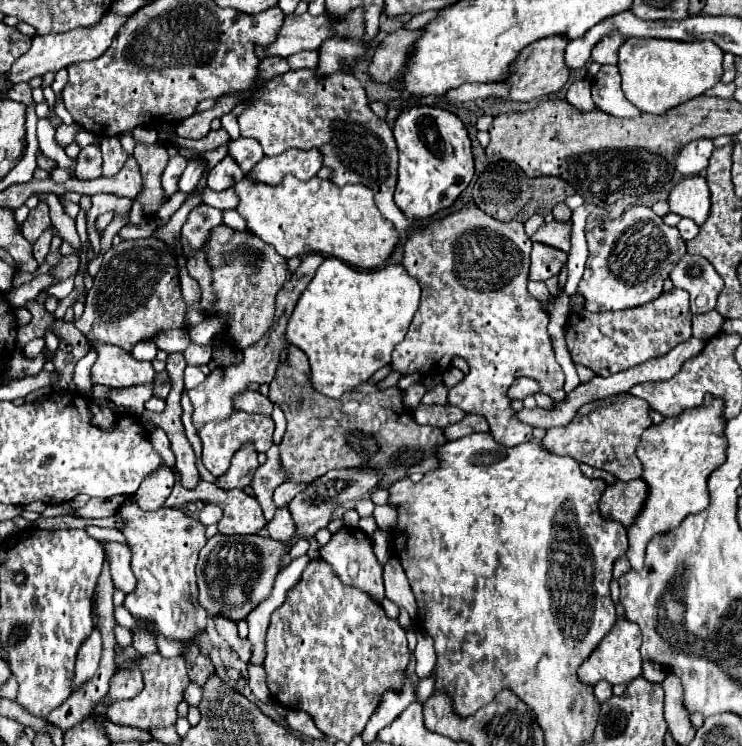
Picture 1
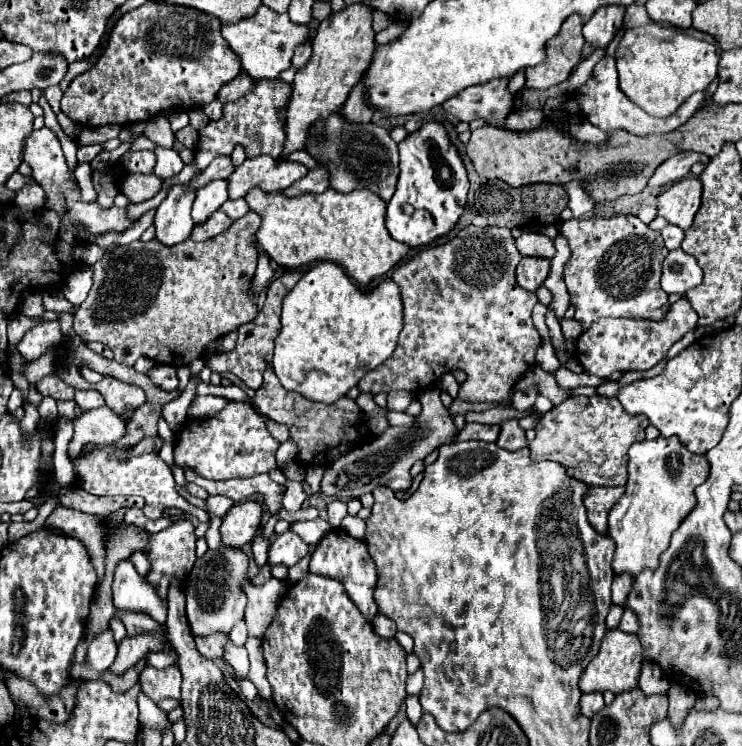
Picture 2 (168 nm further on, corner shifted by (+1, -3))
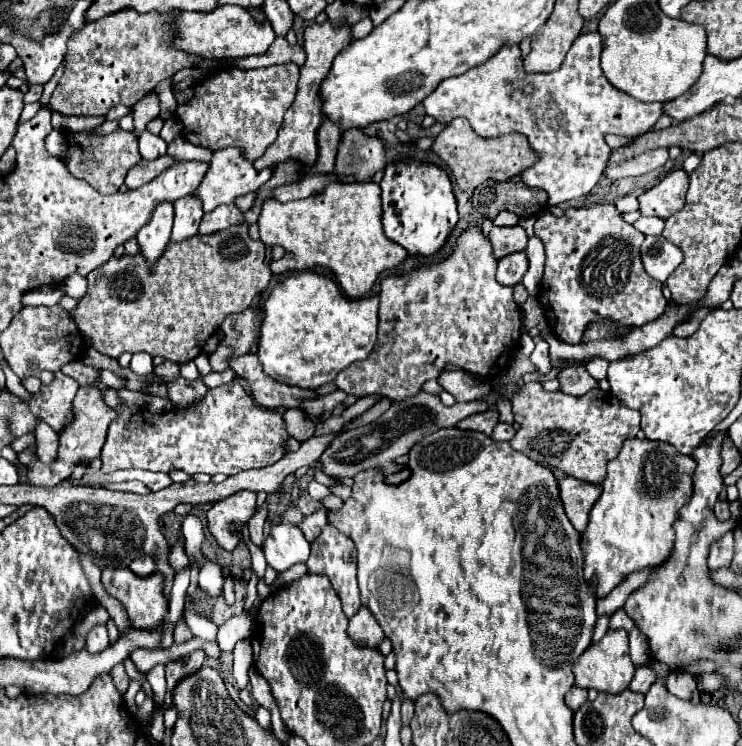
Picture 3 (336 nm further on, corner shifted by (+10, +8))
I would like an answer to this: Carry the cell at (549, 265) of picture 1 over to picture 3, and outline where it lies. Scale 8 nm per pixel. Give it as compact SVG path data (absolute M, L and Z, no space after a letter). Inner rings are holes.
M514 253L514 255L506 255L498 261L498 269L496 269L496 281L500 285L508 285L514 287L516 283L522 281L524 273L528 271L528 259L526 253Z

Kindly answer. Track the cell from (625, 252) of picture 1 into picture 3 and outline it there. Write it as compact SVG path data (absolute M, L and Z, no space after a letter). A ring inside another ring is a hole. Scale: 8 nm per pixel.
M612 203L608 205L594 205L594 207L582 207L582 209L566 209L564 217L554 217L552 213L544 213L538 217L534 225L536 237L542 239L544 251L546 251L546 267L544 277L538 293L538 301L544 309L544 315L548 319L548 325L564 343L580 343L582 333L590 321L618 321L618 325L630 325L640 327L654 319L658 319L668 301L662 295L662 283L654 281L642 267L640 261L640 243L644 241L644 235L638 233L630 223L622 219L622 215L616 211Z

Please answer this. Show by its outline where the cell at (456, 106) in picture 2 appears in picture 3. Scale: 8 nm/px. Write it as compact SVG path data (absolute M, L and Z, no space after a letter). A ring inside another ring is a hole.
M596 31L582 33L574 41L564 65L558 71L526 73L522 67L520 47L504 45L494 57L490 57L490 61L484 61L482 65L470 69L470 73L442 81L438 89L422 101L422 105L426 115L434 117L436 123L450 123L454 117L464 117L470 121L470 127L482 137L496 137L508 133L526 135L530 147L536 149L538 159L534 165L520 173L520 179L528 187L544 189L548 193L550 205L560 205L564 201L588 195L598 183L598 179L602 177L602 169L610 159L610 147L604 141L608 133L638 137L646 133L662 115L662 103L636 101L634 97L618 91L608 83L600 69L600 51L602 37Z

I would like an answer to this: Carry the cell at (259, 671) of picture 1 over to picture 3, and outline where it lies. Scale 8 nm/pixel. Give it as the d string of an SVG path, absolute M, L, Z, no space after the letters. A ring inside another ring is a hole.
M188 599L184 603L184 621L190 627L190 631L194 633L194 637L200 637L200 639L206 639L206 641L216 641L218 627L212 621L208 621L206 617L196 615L196 611L188 603Z

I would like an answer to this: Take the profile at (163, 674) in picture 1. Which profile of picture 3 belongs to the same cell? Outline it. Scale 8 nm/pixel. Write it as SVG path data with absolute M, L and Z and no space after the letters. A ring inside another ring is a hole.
M156 665L152 671L146 675L152 693L154 693L154 705L164 705L164 695L166 695L166 677L164 677L164 665Z

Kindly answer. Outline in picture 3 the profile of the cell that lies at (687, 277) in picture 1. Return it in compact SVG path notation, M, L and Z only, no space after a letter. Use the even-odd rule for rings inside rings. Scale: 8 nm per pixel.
M662 235L646 237L640 245L642 251L642 265L646 273L658 281L666 281L674 269L682 263L682 251L666 241Z

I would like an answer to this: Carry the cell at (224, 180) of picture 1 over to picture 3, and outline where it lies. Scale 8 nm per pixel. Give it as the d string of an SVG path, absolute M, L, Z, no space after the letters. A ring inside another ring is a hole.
M186 195L178 201L174 201L174 207L176 207L176 213L174 213L174 227L172 227L170 241L180 243L184 239L198 235L198 225L202 219L200 201L192 195Z

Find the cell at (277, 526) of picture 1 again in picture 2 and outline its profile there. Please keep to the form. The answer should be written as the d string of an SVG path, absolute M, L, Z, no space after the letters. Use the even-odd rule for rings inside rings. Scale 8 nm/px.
M287 530L283 534L277 534L271 550L269 550L269 564L285 564L293 566L307 554L307 544L297 536L295 532Z

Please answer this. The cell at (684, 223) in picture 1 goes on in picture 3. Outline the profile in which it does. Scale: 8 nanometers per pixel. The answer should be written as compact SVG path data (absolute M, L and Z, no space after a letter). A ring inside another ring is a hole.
M640 217L634 223L634 229L638 229L644 235L662 235L664 229L664 221L658 217Z

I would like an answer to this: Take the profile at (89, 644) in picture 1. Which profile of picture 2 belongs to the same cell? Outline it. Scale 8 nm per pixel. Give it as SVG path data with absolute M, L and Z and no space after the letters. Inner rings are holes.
M107 628L107 630L101 632L99 636L95 636L93 642L89 644L87 664L89 664L93 670L103 672L107 666L113 664L115 654L117 654L117 642L115 642L115 638L113 638L113 632Z

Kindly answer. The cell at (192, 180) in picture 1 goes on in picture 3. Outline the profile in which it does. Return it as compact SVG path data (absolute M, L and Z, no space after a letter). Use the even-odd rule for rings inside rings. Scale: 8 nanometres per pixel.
M160 203L154 209L150 221L138 231L136 241L140 247L140 255L144 257L148 267L152 267L154 261L158 261L158 257L162 257L170 239L172 221L174 221L174 207L170 203Z

